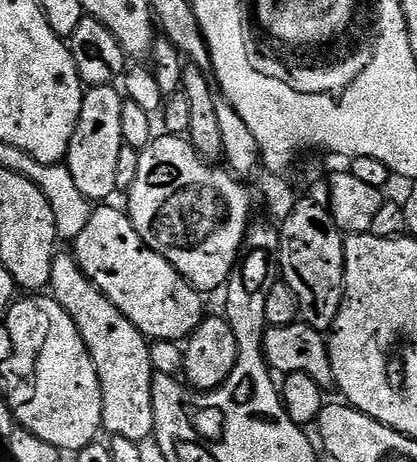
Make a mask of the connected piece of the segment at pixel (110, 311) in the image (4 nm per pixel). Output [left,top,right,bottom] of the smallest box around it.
[48,253,155,444]

